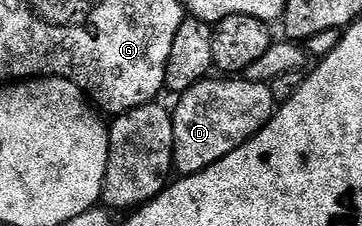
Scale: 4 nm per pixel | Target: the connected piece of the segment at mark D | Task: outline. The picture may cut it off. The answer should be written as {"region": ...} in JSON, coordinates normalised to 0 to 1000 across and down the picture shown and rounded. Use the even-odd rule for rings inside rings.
{"region":[[[569,341],[533,385],[497,407],[489,473],[475,478],[483,624],[478,735],[492,779],[536,774],[627,677],[649,677],[693,606],[743,549],[760,460],[740,367],[707,367],[674,341]]]}

